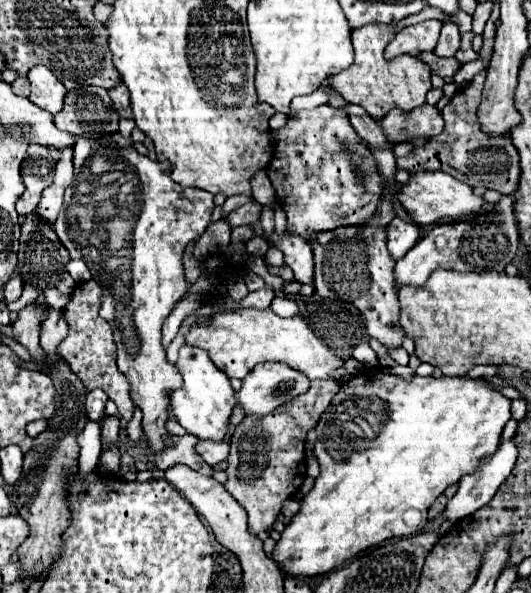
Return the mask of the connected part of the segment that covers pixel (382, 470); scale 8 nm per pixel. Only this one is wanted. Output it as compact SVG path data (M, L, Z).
M382 368L376 370L368 370L352 380L342 382L342 390L340 394L336 394L336 398L332 400L332 404L328 406L328 410L322 414L318 426L316 426L316 448L314 454L320 462L320 474L314 482L314 488L302 498L300 502L300 512L296 514L296 518L292 518L292 522L284 528L276 548L272 550L272 560L276 564L280 564L284 568L286 574L290 576L318 576L318 574L326 574L334 568L338 568L340 564L344 564L346 560L354 558L356 554L378 546L384 540L394 538L402 538L402 536L412 536L416 532L420 532L426 522L428 522L428 508L434 504L434 500L452 484L456 484L462 476L472 474L478 470L482 458L486 458L488 454L492 454L492 450L496 450L498 442L500 442L500 434L502 428L506 426L506 422L510 420L510 400L504 398L500 392L492 390L492 386L480 378L480 380L464 380L464 378L422 378L422 376L414 376L410 382L392 376L390 372L382 372Z

